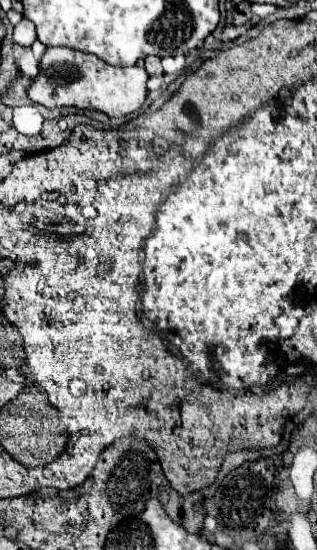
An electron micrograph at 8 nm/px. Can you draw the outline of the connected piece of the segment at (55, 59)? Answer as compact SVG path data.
M49 47L39 63L39 75L27 89L29 99L41 103L49 109L53 107L77 107L77 109L97 109L109 117L119 117L137 111L147 97L145 67L115 67L107 65L95 55L81 53L69 47Z

